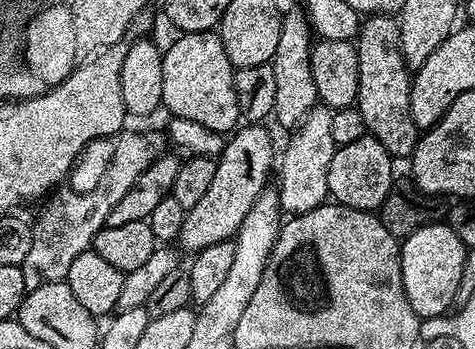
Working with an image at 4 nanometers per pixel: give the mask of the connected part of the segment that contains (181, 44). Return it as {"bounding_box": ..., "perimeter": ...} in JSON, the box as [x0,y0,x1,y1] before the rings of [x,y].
{"bounding_box":[161,30,240,135],"perimeter":[[[202,30],[192,34],[180,33],[179,39],[163,50],[161,64],[161,96],[168,115],[194,120],[204,128],[226,135],[240,125],[235,91],[236,69],[225,56],[225,44],[221,44],[215,30]]]}

